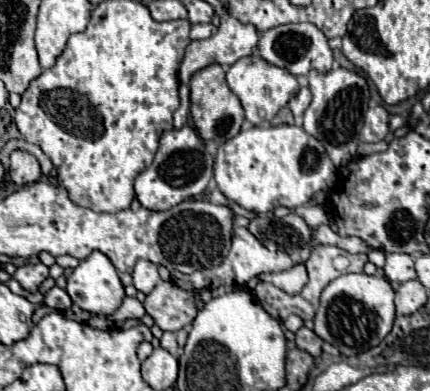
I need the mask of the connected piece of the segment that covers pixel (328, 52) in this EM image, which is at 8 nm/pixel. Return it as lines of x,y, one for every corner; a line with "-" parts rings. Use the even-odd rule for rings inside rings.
290,23
290,25
280,25
274,29
268,29
266,33
260,35
258,53
264,61
268,61
276,67
282,67
292,75
308,75
310,69
328,73
334,63
332,49
328,47
328,39
312,23

